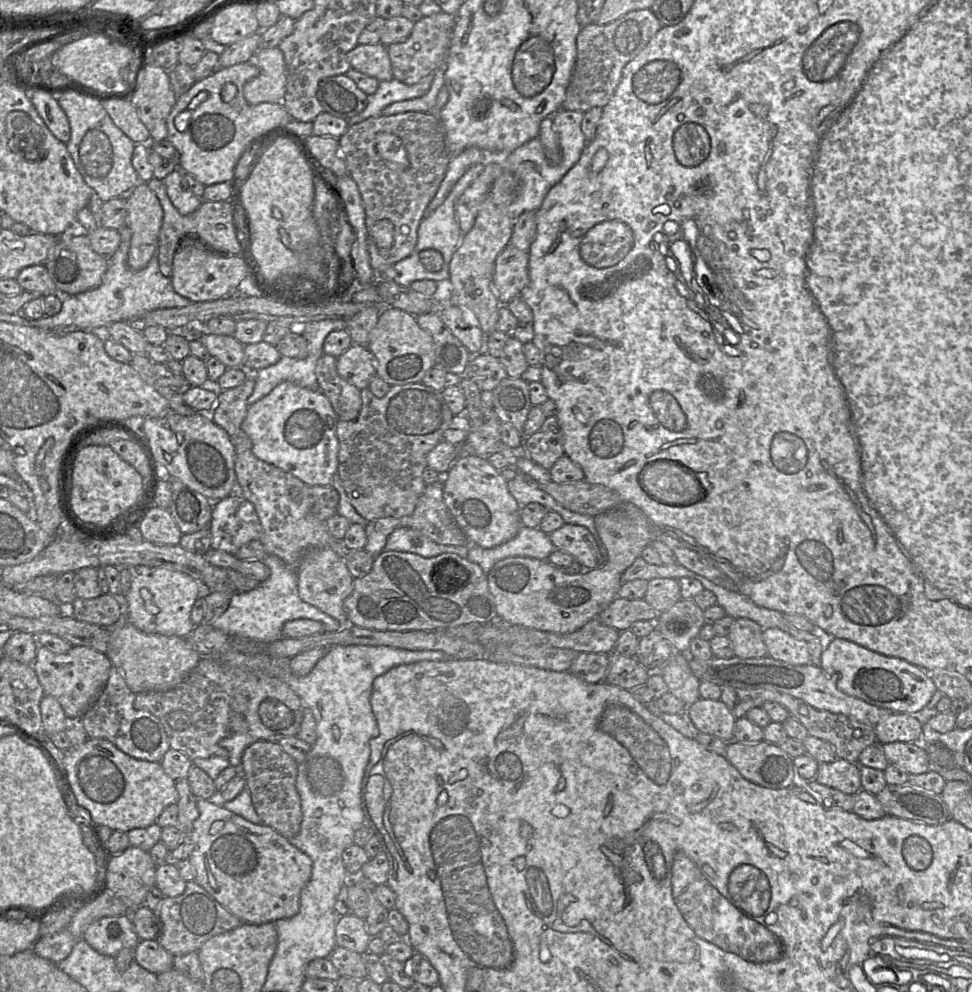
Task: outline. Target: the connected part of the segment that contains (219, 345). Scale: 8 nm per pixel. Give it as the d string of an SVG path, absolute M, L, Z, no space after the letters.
M204 334L200 342L227 368L244 368L244 346L234 336Z

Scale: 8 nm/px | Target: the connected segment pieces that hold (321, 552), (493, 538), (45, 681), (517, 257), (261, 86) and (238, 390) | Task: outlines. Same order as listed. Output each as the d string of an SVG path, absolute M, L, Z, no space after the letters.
M331 547L313 549L309 551L297 570L298 593L300 598L328 614L343 625L348 624L344 610L344 601L354 590L354 578L349 572L344 554Z
M474 454L459 456L442 476L443 499L456 523L466 535L470 545L482 548L494 548L513 539L522 527L521 510L518 503L508 490L507 481L499 470L488 461L488 457Z
M39 645L32 666L44 689L44 695L54 697L66 717L82 718L106 686L113 664L106 654L87 646L76 645L66 653L56 654Z
M508 244L497 256L493 286L501 304L507 305L529 282L529 251Z
M279 47L269 49L259 49L258 52L250 60L258 66L259 75L249 80L244 85L244 97L250 105L260 103L282 103L286 93L286 64L284 55Z
M248 373L242 384L223 390L217 398L214 409L209 412L210 419L223 428L230 437L239 433L248 409L247 399L253 393L255 383L254 375Z

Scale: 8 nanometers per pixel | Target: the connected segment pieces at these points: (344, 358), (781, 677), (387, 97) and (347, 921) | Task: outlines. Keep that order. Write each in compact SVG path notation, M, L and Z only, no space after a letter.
M352 344L337 358L336 367L338 375L359 390L368 388L371 378L376 375L376 359L374 355L367 347L357 344Z
M734 656L728 659L714 657L708 661L700 661L689 657L689 666L700 681L711 682L718 686L731 686L742 690L775 690L801 699L815 709L843 714L873 727L892 714L889 709L869 704L839 690L820 666L811 663L805 665L788 664L775 660L770 656L760 658L739 658Z
M435 71L429 73L414 85L404 84L394 78L389 81L380 81L377 91L372 95L368 95L366 108L358 115L347 120L348 127L370 117L382 115L383 109L395 102L422 97L429 91L434 73Z
M352 914L339 917L336 925L337 946L365 954L371 938L364 919Z

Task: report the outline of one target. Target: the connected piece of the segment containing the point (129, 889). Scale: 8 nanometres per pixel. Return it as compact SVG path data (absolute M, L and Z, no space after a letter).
M130 846L119 854L114 854L107 873L109 892L122 899L132 910L144 906L148 892L156 887L157 865L146 852L140 848Z

